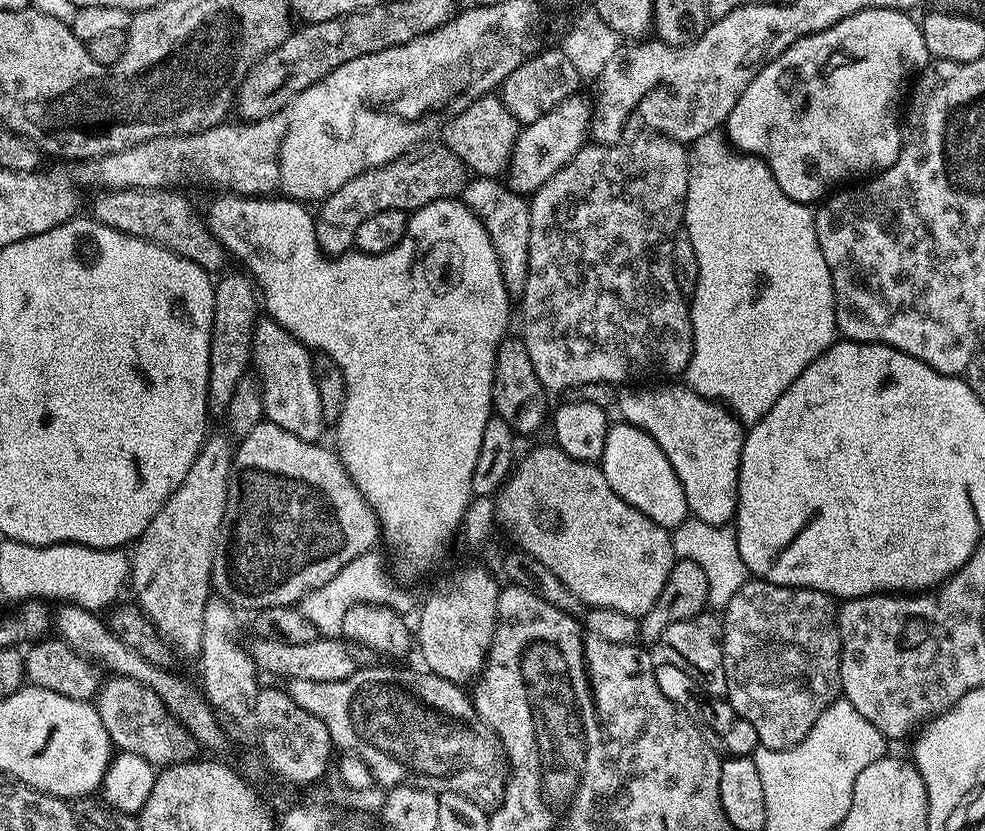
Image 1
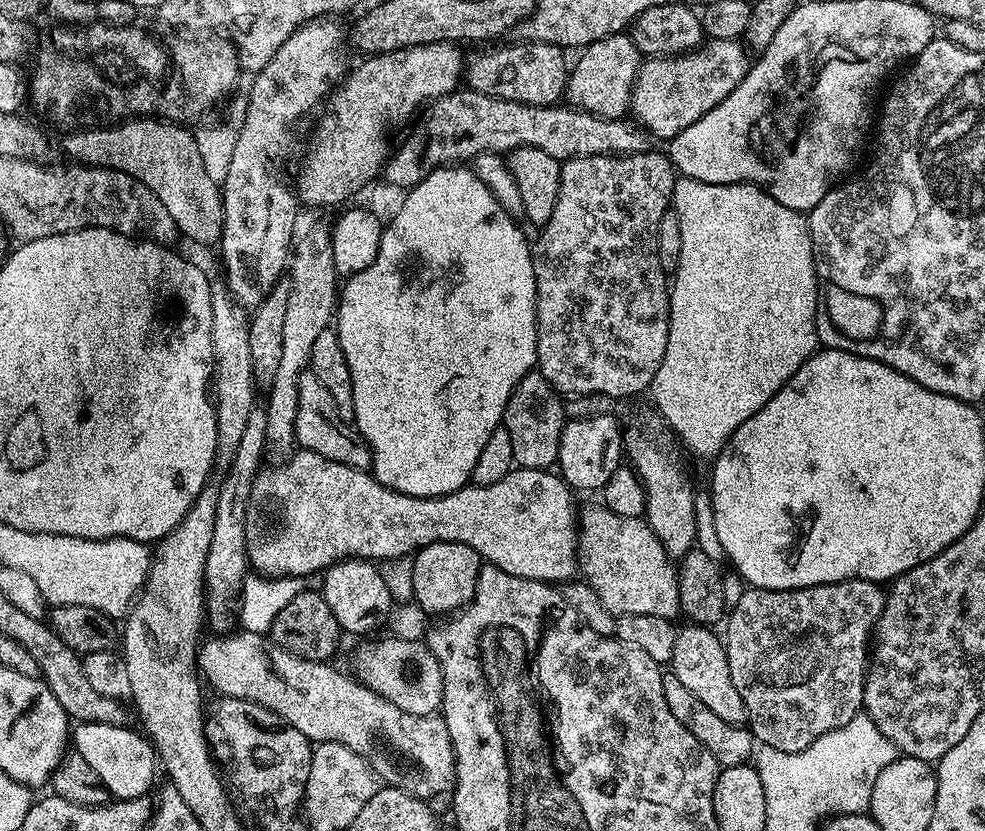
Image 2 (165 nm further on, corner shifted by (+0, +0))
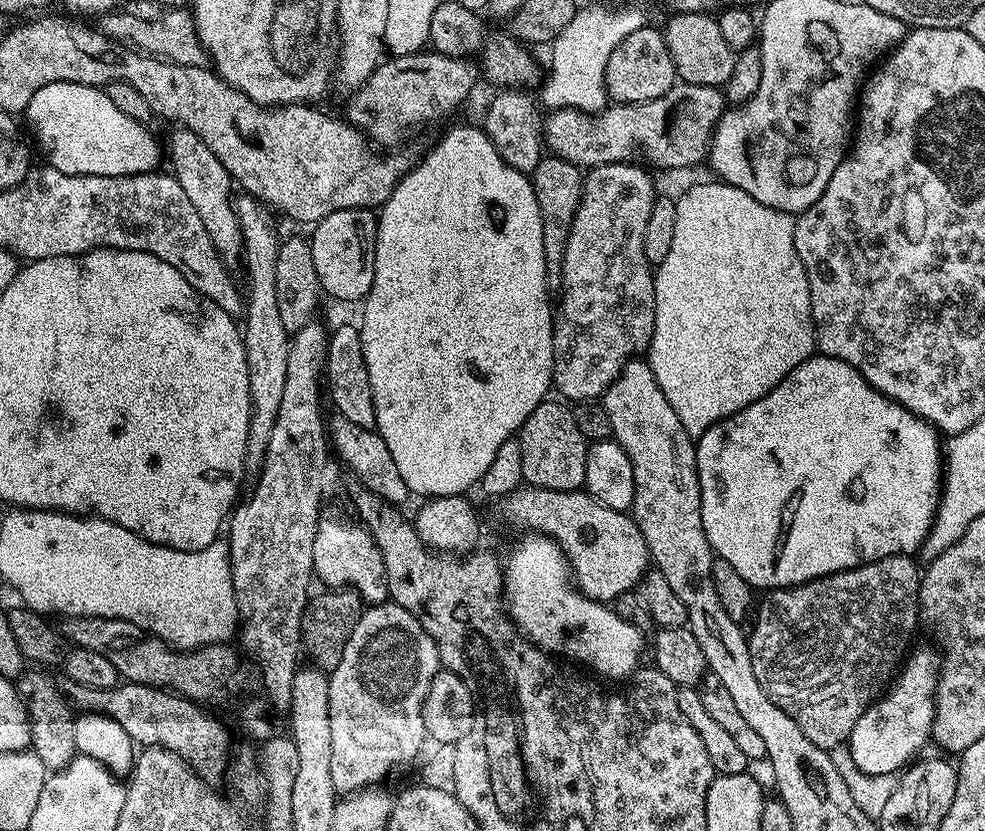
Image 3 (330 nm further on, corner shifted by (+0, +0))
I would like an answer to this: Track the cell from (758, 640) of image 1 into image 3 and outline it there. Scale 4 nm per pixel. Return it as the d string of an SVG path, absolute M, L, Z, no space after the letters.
M882 556L869 564L857 564L856 567L845 572L831 572L828 576L820 576L816 580L806 580L795 584L793 588L778 588L767 593L764 601L759 601L751 621L752 632L748 636L748 649L750 650L750 662L754 662L754 678L758 678L758 686L766 690L766 694L814 742L814 746L831 750L841 747L847 741L848 736L854 730L858 718L869 708L872 701L877 699L885 691L886 685L893 679L894 673L901 667L906 653L909 651L908 639L916 632L916 624L920 620L920 577L921 569L916 569L915 559L912 556Z

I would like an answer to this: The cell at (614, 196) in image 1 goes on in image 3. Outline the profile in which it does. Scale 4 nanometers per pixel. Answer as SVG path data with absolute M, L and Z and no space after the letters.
M636 162L598 165L587 169L584 193L566 238L566 254L558 285L560 304L558 300L552 322L552 383L565 401L592 402L603 397L628 361L647 353L648 343L654 334L656 278L653 265L646 258L646 226L657 198L658 192L651 178Z

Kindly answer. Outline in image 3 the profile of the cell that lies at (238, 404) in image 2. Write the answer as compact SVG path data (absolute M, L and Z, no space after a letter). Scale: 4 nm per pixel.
M179 126L172 128L173 132L166 140L166 156L172 159L171 175L175 176L178 186L186 190L186 198L198 210L198 218L202 218L202 226L206 226L206 234L210 234L210 242L214 242L214 250L223 258L225 265L239 265L244 255L244 239L240 229L240 219L236 216L234 203L234 181L232 175L214 158L214 150L198 138L188 128Z

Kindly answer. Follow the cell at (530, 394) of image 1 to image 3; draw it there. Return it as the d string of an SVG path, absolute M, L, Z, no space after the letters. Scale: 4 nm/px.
M545 398L534 414L526 418L518 433L522 446L524 484L533 488L575 492L584 488L589 441L585 440L582 430L578 430L572 408L559 399L552 399Z

